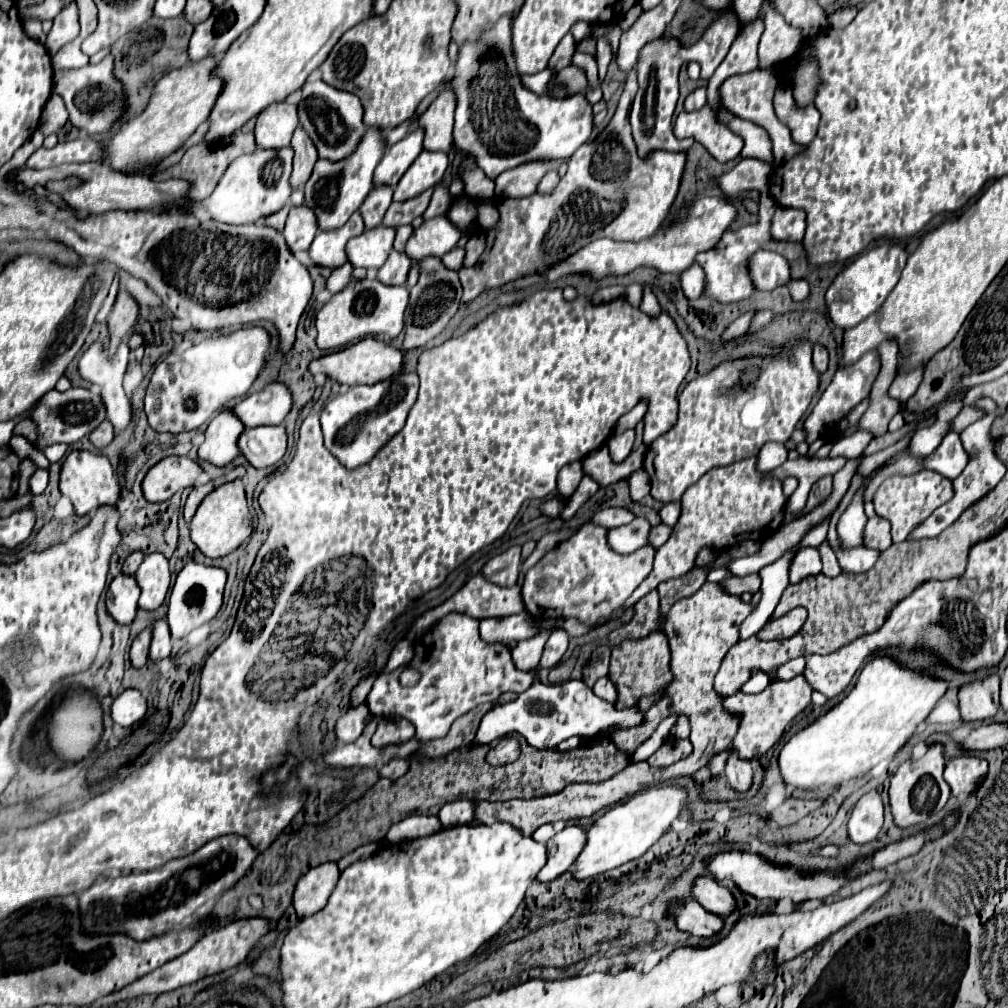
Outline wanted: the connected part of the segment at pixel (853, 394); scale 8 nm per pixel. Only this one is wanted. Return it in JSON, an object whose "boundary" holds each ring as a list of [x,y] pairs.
{"boundary":[[[868,352],[868,354],[864,354],[856,364],[852,364],[852,366],[848,366],[848,368],[842,368],[842,370],[838,370],[838,372],[834,374],[830,386],[824,390],[822,398],[820,398],[818,404],[812,408],[810,416],[804,420],[806,443],[800,443],[796,447],[800,456],[807,454],[808,444],[812,444],[812,442],[820,438],[829,429],[831,430],[842,416],[846,416],[860,400],[864,400],[864,398],[870,394],[870,388],[872,388],[872,382],[874,382],[874,378],[876,378],[878,370],[880,370],[880,356],[878,356],[878,352]]]}

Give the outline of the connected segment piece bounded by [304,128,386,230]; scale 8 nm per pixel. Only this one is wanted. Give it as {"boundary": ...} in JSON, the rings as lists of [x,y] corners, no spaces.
{"boundary":[[[368,128],[366,134],[360,138],[356,152],[344,160],[318,160],[310,180],[304,186],[306,204],[316,210],[318,226],[322,230],[334,230],[348,222],[348,218],[362,206],[366,196],[374,190],[374,170],[386,152],[386,138],[384,132],[378,128]]]}

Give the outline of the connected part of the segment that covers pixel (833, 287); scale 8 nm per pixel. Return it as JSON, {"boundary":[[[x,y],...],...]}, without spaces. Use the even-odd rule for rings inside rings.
{"boundary":[[[884,243],[871,249],[866,254],[860,254],[850,266],[846,266],[830,284],[826,292],[826,308],[830,320],[838,328],[854,328],[862,320],[866,320],[870,314],[874,314],[890,294],[890,290],[896,286],[900,272],[906,264],[908,254],[896,245]]]}

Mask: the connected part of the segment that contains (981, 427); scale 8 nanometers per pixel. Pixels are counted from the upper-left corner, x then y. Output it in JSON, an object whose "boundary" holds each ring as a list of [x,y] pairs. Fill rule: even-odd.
{"boundary":[[[984,416],[980,420],[976,420],[976,424],[970,424],[962,434],[962,444],[964,444],[964,450],[970,454],[970,460],[968,460],[968,466],[964,468],[964,472],[960,474],[962,480],[954,480],[954,498],[936,508],[936,512],[932,516],[928,516],[928,520],[924,520],[924,524],[918,524],[914,530],[912,530],[912,536],[908,536],[908,540],[922,540],[922,538],[934,538],[938,536],[944,528],[948,528],[970,504],[978,502],[982,496],[986,496],[986,492],[990,492],[1004,476],[1006,472],[1006,466],[1002,464],[1002,460],[996,456],[996,440],[990,438],[990,424],[992,424],[992,418],[990,416]]]}

